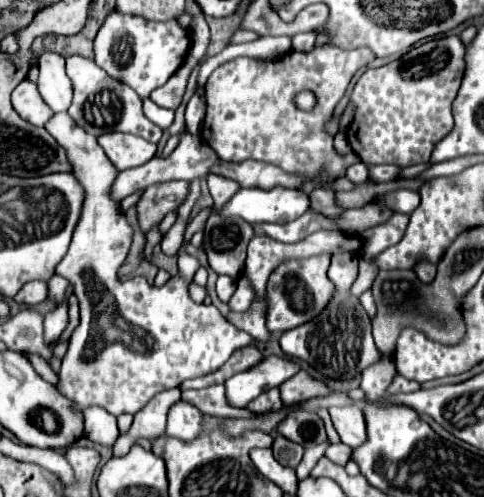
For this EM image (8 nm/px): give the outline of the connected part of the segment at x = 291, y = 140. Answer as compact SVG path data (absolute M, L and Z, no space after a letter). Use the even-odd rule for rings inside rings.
M329 43L315 45L311 51L289 51L283 57L269 59L269 61L259 61L255 57L231 59L227 63L219 65L207 79L207 85L205 85L207 115L203 121L201 137L219 155L221 161L239 163L239 161L255 159L255 161L273 163L291 175L317 177L317 175L325 173L331 179L333 177L339 179L345 175L349 165L359 161L359 157L355 157L355 153L339 155L333 147L333 137L327 133L325 127L333 117L335 105L345 95L355 71L369 65L369 61L373 61L373 59L375 59L375 55L367 47L341 49L341 47L329 45ZM303 89L313 91L317 97L317 105L313 111L301 111L293 103L295 93L299 93Z

